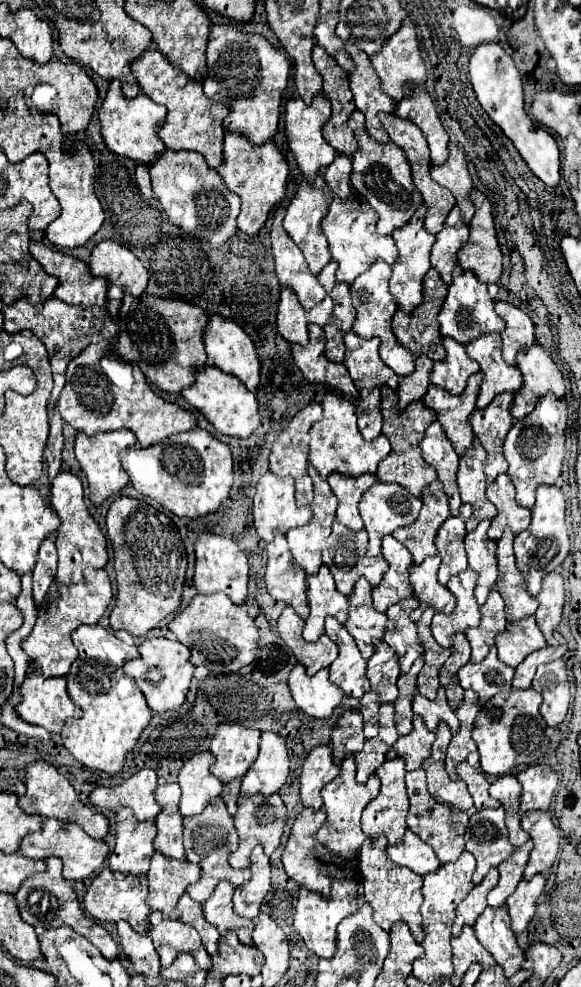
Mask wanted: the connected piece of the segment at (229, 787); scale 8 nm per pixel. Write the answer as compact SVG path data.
M235 779L235 781L227 783L227 785L223 787L223 793L221 793L221 797L223 797L223 801L225 801L225 805L227 805L227 809L229 809L231 815L237 813L237 797L239 797L239 789L241 789L241 779Z

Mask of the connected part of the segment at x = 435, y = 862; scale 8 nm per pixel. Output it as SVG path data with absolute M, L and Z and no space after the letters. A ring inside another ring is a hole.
M407 831L399 843L393 843L387 847L389 857L403 867L409 867L417 875L427 875L431 871L437 871L441 867L435 851L423 843L415 833Z

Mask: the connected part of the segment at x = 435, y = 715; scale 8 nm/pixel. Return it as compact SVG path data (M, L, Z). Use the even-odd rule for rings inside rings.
M439 687L437 697L433 701L417 693L413 699L413 713L419 715L425 721L425 727L431 731L437 731L439 723L447 723L451 733L459 731L459 719L455 717L453 709L447 705L447 697L445 697L443 687Z

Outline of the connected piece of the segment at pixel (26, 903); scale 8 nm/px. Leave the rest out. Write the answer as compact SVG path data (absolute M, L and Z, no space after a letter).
M49 857L45 859L49 869L41 875L33 875L29 877L21 889L15 893L15 899L17 899L17 905L19 905L19 911L21 911L21 917L33 925L35 929L39 931L45 931L45 929L55 929L55 927L61 927L61 925L69 925L73 927L79 935L87 937L99 951L105 959L117 959L119 955L119 949L117 949L117 943L113 941L113 937L91 917L85 915L85 911L81 909L81 903L77 899L77 893L73 889L73 883L69 883L67 879L63 879L61 875L61 869L63 869L63 863L59 857Z

